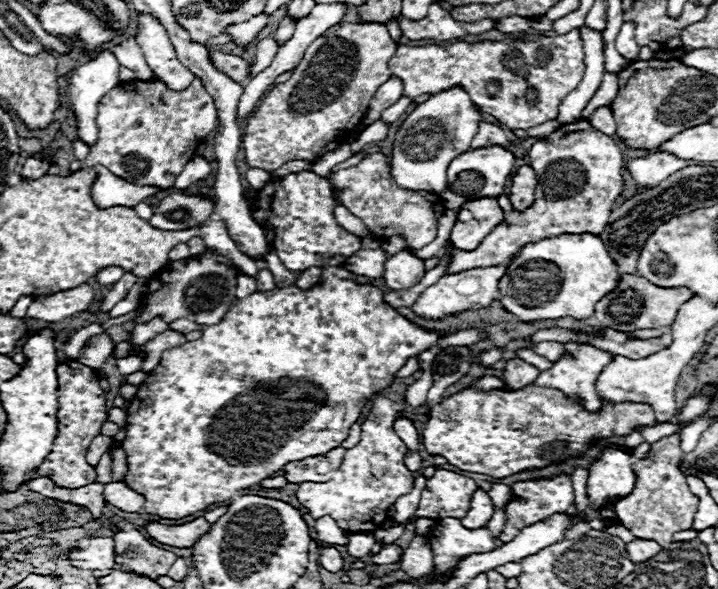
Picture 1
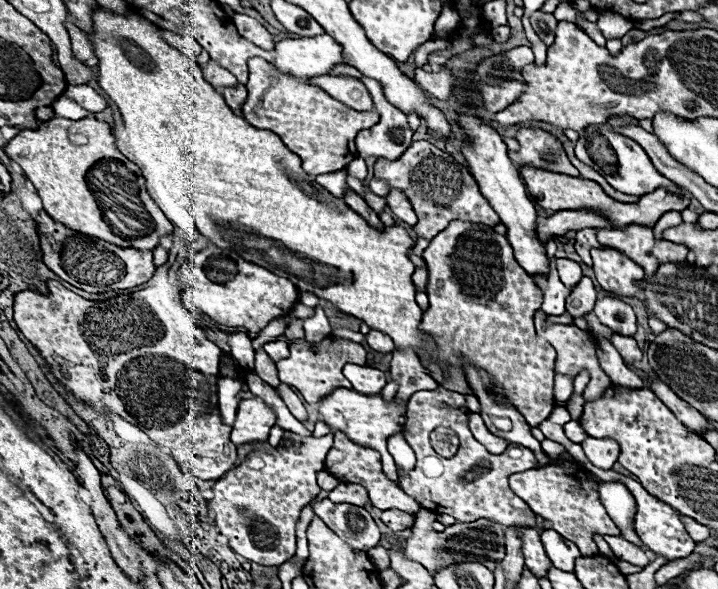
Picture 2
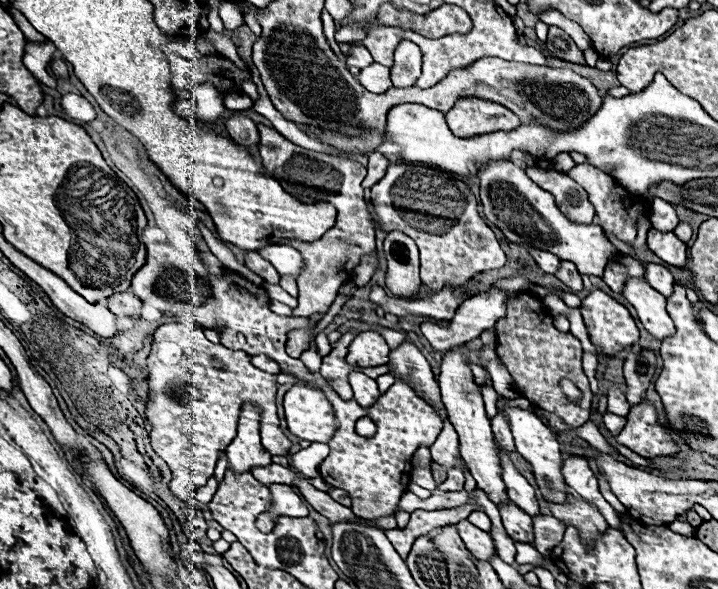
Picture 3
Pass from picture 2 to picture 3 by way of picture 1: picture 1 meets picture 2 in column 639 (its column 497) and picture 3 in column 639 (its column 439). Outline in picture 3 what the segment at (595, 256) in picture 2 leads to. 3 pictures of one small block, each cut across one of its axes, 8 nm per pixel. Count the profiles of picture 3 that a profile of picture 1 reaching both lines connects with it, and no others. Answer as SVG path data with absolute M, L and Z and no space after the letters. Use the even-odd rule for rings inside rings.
M628 280L624 286L626 300L636 308L644 328L658 340L676 334L674 322L666 312L666 298L644 280Z

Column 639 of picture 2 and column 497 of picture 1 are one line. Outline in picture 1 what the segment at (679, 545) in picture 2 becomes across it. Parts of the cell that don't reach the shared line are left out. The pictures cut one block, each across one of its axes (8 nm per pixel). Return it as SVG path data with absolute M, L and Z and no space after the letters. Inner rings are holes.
M496 482L492 484L489 492L492 502L494 504L494 516L490 519L490 526L486 528L478 528L478 530L468 530L462 526L462 522L458 518L444 518L444 520L438 520L434 530L430 532L430 544L432 544L432 554L434 554L434 566L444 572L448 570L450 566L454 566L458 562L458 558L464 558L468 554L474 554L474 552L490 552L492 548L496 548L494 544L494 536L500 536L502 532L502 526L504 526L504 512L502 512L502 506L504 502L508 500L508 494L510 494L510 488L502 482Z

